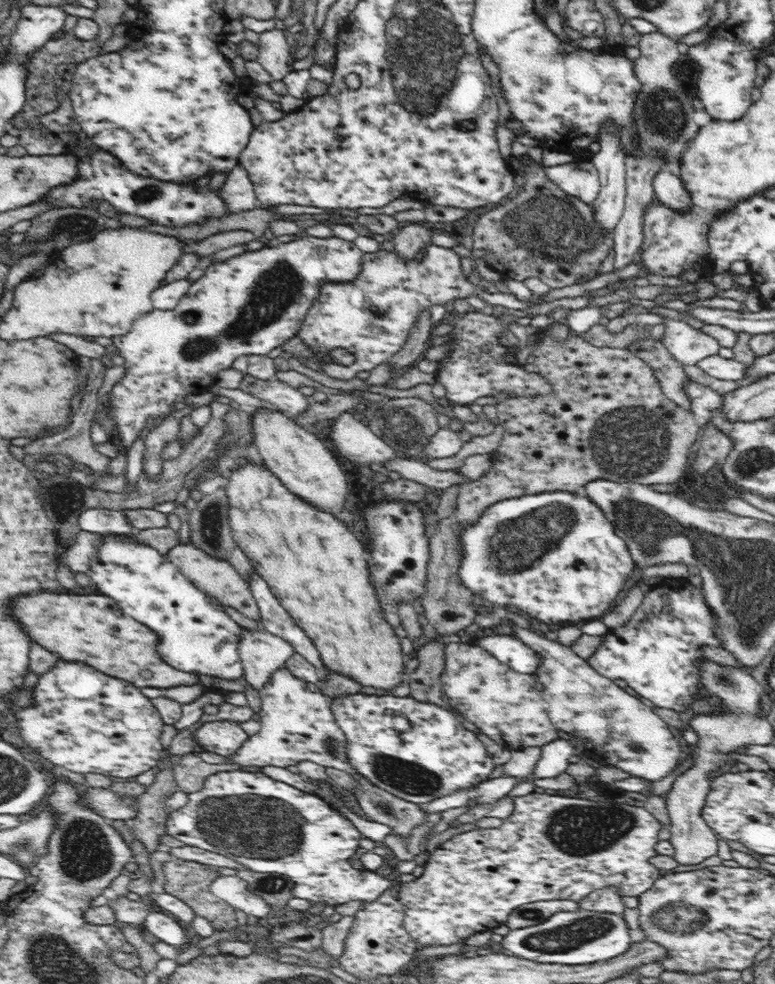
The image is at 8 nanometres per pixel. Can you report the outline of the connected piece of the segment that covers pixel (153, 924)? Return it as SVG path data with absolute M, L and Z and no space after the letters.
M150 912L143 924L145 929L154 933L161 942L174 948L186 947L188 936L173 916L166 916L162 912Z

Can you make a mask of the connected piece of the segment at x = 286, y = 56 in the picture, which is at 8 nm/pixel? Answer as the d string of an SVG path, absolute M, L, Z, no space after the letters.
M265 31L259 34L259 54L257 62L270 73L274 81L282 78L292 71L290 66L291 47L286 40L286 31Z

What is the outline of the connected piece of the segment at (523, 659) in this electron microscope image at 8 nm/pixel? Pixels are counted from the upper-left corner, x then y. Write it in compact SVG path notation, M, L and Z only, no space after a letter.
M484 636L478 638L478 645L520 674L535 675L542 664L542 660L536 656L537 652L534 652L533 648L528 648L524 642L520 642L518 636Z

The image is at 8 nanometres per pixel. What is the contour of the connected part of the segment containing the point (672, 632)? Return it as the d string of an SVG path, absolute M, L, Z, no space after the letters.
M666 579L654 590L646 592L644 600L623 626L608 630L600 645L589 657L588 664L601 676L609 680L624 680L640 696L651 700L658 708L670 708L684 712L694 704L694 696L700 693L701 672L698 661L702 656L702 646L722 648L722 640L716 635L718 617L712 613L704 601L703 587L693 586L684 579Z

